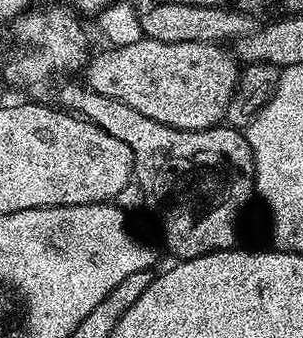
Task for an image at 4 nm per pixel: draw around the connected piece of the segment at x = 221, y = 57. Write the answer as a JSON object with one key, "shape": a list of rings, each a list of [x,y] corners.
{"shape":[[[140,37],[129,45],[111,45],[106,49],[108,51],[103,51],[100,55],[92,54],[86,64],[85,83],[92,91],[110,99],[125,101],[125,105],[137,109],[137,113],[145,113],[145,117],[153,117],[153,121],[161,121],[182,131],[204,131],[210,127],[220,126],[224,122],[231,100],[235,97],[241,74],[236,56],[226,46],[201,41],[170,43]]]}

